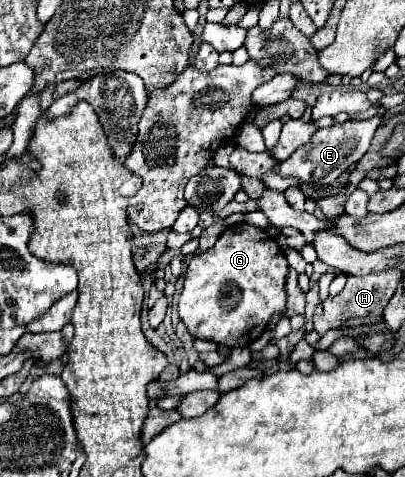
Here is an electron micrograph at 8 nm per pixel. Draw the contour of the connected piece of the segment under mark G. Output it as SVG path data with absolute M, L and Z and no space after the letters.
M247 222L229 226L211 250L191 258L185 274L185 288L179 296L179 306L177 306L179 318L187 326L193 338L211 340L227 348L237 348L237 346L245 348L265 332L273 314L285 312L287 272L289 272L289 264L273 236Z

